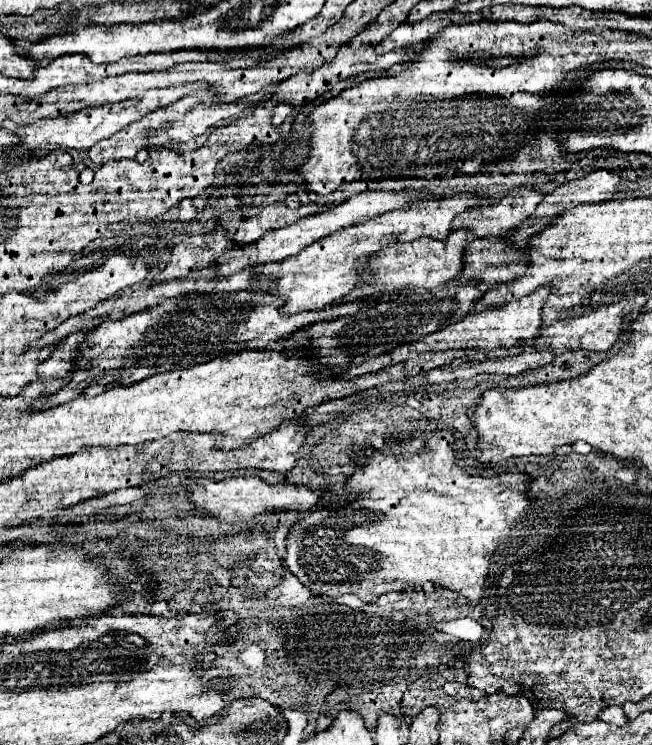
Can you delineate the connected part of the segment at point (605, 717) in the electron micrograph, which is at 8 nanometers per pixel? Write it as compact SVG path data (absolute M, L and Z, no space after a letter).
M610 706L610 708L600 710L598 718L600 718L602 722L612 722L612 724L616 724L616 726L626 726L626 720L628 720L628 718L624 716L622 708L618 708L618 706Z

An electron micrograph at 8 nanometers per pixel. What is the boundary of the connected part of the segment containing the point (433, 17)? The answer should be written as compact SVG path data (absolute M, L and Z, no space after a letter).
M433 13L413 24L402 23L386 36L375 47L375 50L378 54L384 54L397 48L414 48L418 43L429 40L445 26L455 22L457 24L470 23L474 20L469 14L464 17L461 13Z

